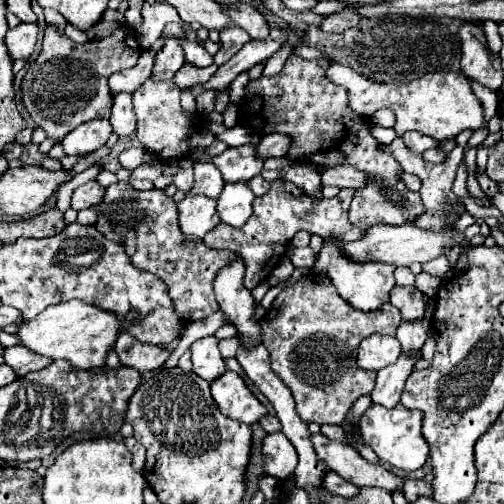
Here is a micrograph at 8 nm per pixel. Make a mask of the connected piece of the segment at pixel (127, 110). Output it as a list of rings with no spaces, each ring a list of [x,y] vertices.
[[[118,95],[114,99],[110,125],[118,137],[130,137],[136,131],[136,117],[132,113],[132,97],[130,95]]]

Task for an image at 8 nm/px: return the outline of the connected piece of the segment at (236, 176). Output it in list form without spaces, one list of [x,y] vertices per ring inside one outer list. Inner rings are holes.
[[[252,143],[242,147],[228,147],[224,153],[216,157],[208,157],[206,153],[196,153],[198,161],[212,161],[222,173],[224,183],[238,183],[248,181],[262,171],[260,161],[252,157]]]

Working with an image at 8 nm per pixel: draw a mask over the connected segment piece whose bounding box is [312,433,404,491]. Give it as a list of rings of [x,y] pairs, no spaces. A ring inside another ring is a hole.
[[[322,433],[312,435],[312,445],[320,461],[328,465],[334,473],[344,477],[356,487],[372,485],[382,487],[388,491],[394,491],[396,487],[402,487],[404,481],[390,471],[386,471],[382,465],[372,465],[352,445],[342,445],[338,441],[330,441]]]

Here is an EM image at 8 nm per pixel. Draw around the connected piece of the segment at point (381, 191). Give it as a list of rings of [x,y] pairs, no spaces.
[[[288,57],[286,65],[282,67],[282,71],[278,75],[272,75],[272,77],[262,75],[260,79],[254,79],[254,81],[250,81],[246,85],[248,99],[240,105],[240,115],[248,115],[248,119],[246,119],[248,127],[252,125],[252,127],[258,129],[258,125],[260,125],[260,133],[262,131],[266,131],[266,133],[284,133],[284,135],[292,137],[292,147],[284,155],[292,163],[298,161],[298,163],[310,163],[310,165],[316,165],[316,167],[352,165],[358,171],[366,173],[368,185],[356,189],[352,205],[350,205],[350,223],[352,225],[356,225],[360,229],[368,229],[368,225],[378,225],[378,223],[386,223],[386,225],[410,223],[412,219],[416,219],[424,211],[420,195],[416,191],[410,191],[404,185],[404,181],[400,181],[402,167],[394,159],[394,155],[384,151],[382,143],[372,135],[370,121],[350,109],[348,89],[328,81],[328,77],[326,77],[326,67],[328,65],[330,63],[326,63],[324,59],[306,61],[302,57]]]

